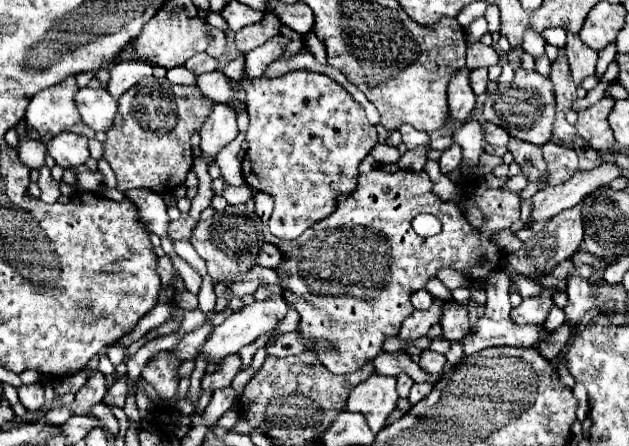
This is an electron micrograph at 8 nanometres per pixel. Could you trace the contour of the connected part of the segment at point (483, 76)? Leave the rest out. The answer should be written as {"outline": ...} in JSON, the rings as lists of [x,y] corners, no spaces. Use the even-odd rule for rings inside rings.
{"outline":[[[476,68],[470,74],[470,86],[476,94],[484,94],[488,86],[488,70],[486,68]]]}

